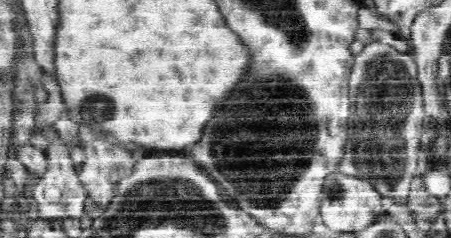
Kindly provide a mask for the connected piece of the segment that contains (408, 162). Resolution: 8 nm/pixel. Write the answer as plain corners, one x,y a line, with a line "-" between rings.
371,42
355,56
355,68
351,70
351,122
349,122
349,140
345,149
343,162
339,166
345,174
359,174
368,179
383,198
395,198
407,202
409,183
417,174
417,151
419,138
424,131
425,108
423,106
423,90
419,81
419,69
415,59
409,52
397,52
389,44

